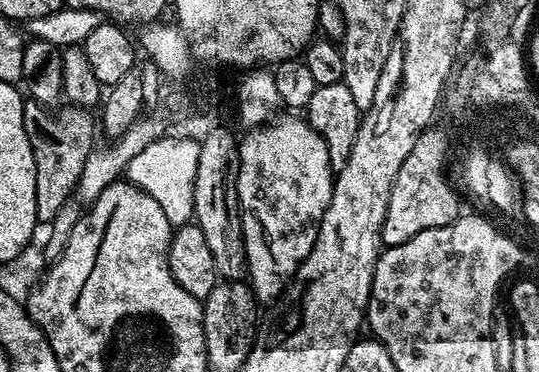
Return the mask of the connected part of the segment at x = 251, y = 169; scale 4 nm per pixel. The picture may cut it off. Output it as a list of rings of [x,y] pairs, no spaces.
[[[301,116],[281,117],[251,128],[238,147],[238,207],[242,215],[242,238],[246,241],[248,277],[250,273],[248,289],[259,302],[277,302],[285,294],[290,278],[314,250],[318,224],[334,194],[335,174],[325,141]]]

